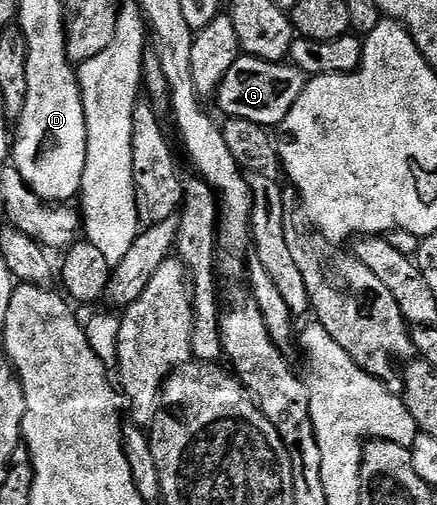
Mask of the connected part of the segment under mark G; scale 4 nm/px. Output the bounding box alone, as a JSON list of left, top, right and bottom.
[218,54,304,126]

